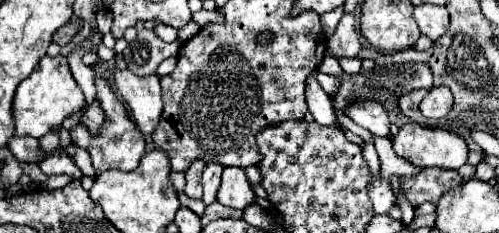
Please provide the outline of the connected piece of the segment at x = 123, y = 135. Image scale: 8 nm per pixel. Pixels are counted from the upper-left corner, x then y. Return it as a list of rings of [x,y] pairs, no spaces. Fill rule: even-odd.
[[[97,77],[95,79],[95,85],[97,85],[97,97],[101,101],[101,107],[103,107],[105,115],[107,115],[107,123],[103,125],[103,129],[101,129],[101,133],[97,137],[89,135],[89,131],[85,127],[75,125],[71,129],[73,143],[79,145],[79,147],[83,147],[83,149],[87,149],[96,175],[103,173],[103,171],[113,169],[113,167],[115,169],[123,169],[123,171],[131,171],[131,169],[135,169],[139,165],[139,159],[145,153],[145,139],[139,133],[137,125],[127,117],[127,111],[125,111],[123,103],[115,97],[115,93],[111,91],[109,83],[105,79],[101,79],[101,77]]]

